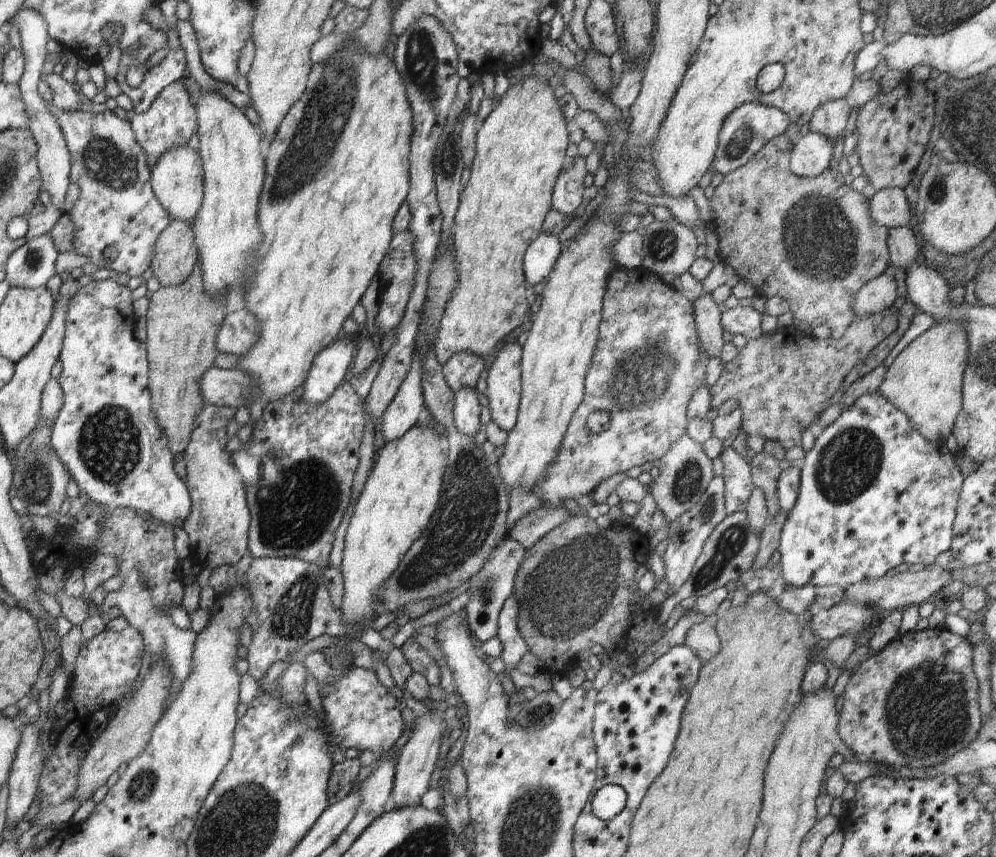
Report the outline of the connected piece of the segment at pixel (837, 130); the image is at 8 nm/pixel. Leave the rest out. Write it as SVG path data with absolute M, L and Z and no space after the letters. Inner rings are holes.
M832 99L816 107L809 122L810 131L827 136L833 144L851 128L853 114L845 99Z

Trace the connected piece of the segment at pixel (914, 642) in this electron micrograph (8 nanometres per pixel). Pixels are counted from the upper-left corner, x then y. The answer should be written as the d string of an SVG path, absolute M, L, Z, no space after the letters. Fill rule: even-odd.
M946 627L908 631L882 650L864 659L852 671L843 691L838 732L844 744L860 758L888 765L928 768L944 762L979 736L979 682L973 667L973 646Z

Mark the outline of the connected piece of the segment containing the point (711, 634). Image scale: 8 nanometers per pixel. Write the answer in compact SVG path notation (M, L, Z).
M709 621L694 623L687 630L684 644L696 653L702 664L714 657L721 647L715 627Z

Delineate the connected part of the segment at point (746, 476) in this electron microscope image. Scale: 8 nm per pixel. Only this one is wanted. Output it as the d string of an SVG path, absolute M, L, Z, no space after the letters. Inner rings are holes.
M735 445L723 449L719 457L724 463L725 511L728 515L745 512L755 487L751 466L745 457L737 453Z

